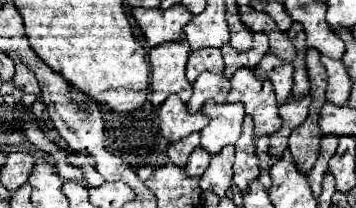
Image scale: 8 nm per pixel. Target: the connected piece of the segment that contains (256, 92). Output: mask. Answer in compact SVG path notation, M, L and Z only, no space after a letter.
M240 68L230 78L232 90L226 98L226 102L242 102L246 114L254 118L254 136L260 138L264 134L274 134L282 126L282 118L278 118L278 102L274 98L274 86L270 86L270 80L262 80L258 74L258 68Z

